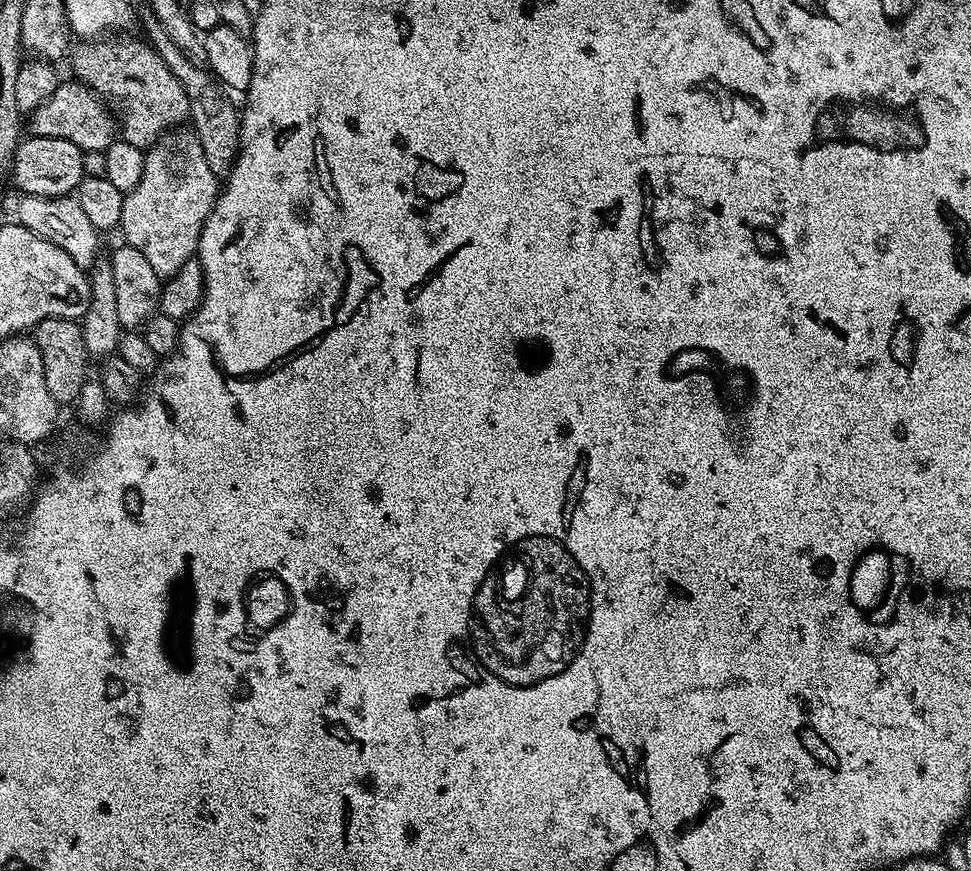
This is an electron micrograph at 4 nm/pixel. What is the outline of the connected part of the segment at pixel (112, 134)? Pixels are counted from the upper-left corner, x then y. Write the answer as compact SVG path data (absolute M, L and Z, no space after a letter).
M75 78L69 81L69 84L68 81L61 82L54 90L54 94L50 94L50 98L42 102L42 106L38 106L31 112L26 120L27 131L33 136L66 138L66 142L74 142L74 146L78 146L86 154L92 154L92 152L103 154L107 152L113 140L117 139L117 121L109 105L96 93Z

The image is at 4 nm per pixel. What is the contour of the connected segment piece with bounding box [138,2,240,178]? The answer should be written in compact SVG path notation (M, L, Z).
M144 2L144 5L138 8L138 24L144 27L149 36L147 39L162 58L162 62L170 66L170 74L174 74L174 78L182 82L182 90L186 90L190 128L195 132L198 142L202 142L202 154L206 154L206 162L210 165L210 170L218 178L227 177L232 171L236 153L240 149L240 116L237 105L235 108L234 105L228 104L227 98L224 97L225 89L211 72L201 65L190 62L190 58L186 58L186 54L182 54L182 50L178 50L178 46L170 42L166 30L162 30L162 22L158 22L154 14L151 3Z

